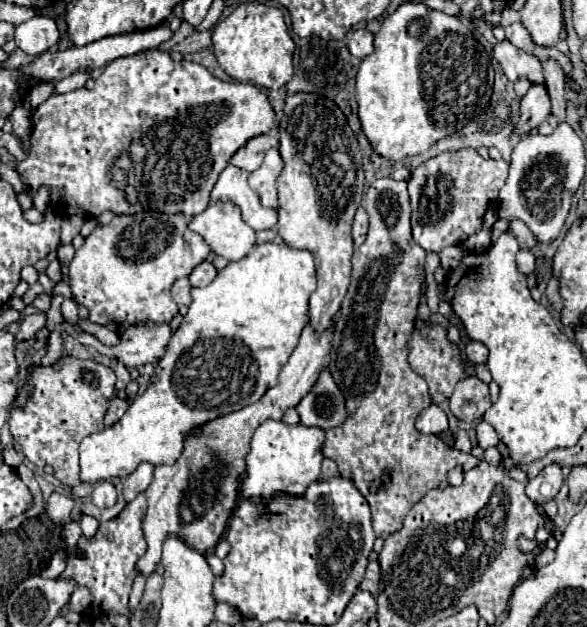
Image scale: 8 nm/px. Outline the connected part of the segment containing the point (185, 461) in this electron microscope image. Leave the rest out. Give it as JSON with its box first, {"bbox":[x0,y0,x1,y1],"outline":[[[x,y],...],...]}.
{"bbox":[136,326,332,576],"outline":[[[306,326],[296,350],[278,376],[278,384],[270,388],[260,398],[260,402],[208,422],[208,426],[200,428],[200,436],[188,438],[176,464],[154,468],[154,480],[146,490],[148,512],[144,518],[144,538],[148,550],[136,564],[138,574],[150,576],[156,572],[162,558],[162,544],[170,534],[178,536],[200,554],[208,554],[218,544],[232,508],[238,502],[240,478],[244,474],[244,456],[248,454],[248,442],[254,430],[266,420],[282,420],[288,408],[298,406],[298,402],[316,384],[318,374],[330,364],[330,346],[332,330],[316,334],[310,326]]]}

